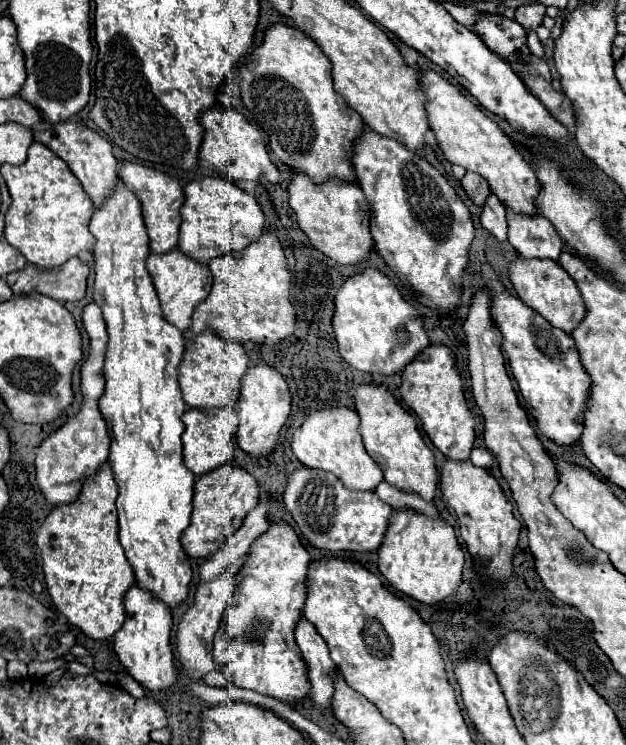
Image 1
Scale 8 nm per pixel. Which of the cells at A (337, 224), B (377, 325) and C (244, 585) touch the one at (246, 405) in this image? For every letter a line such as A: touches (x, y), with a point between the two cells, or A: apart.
A: apart
B: apart
C: apart

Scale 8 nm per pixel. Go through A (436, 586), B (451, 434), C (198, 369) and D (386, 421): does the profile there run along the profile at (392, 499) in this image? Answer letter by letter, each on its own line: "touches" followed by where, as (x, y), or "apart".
A: touches (417, 513)
B: apart
C: apart
D: touches (407, 492)

